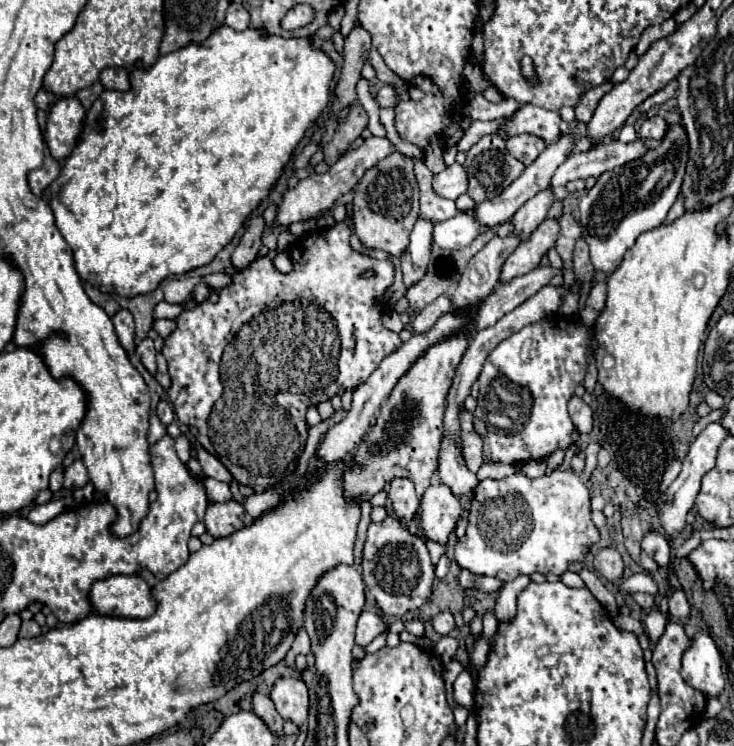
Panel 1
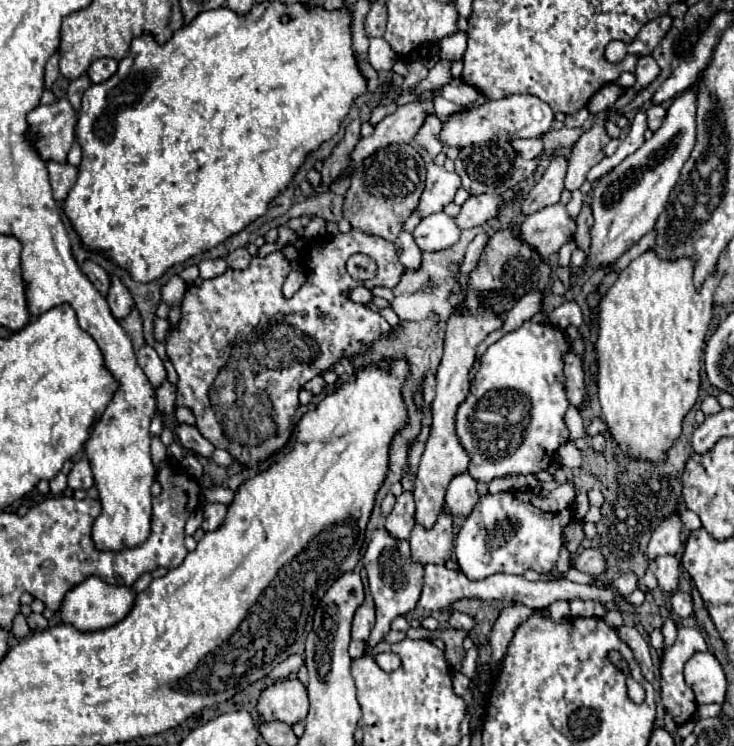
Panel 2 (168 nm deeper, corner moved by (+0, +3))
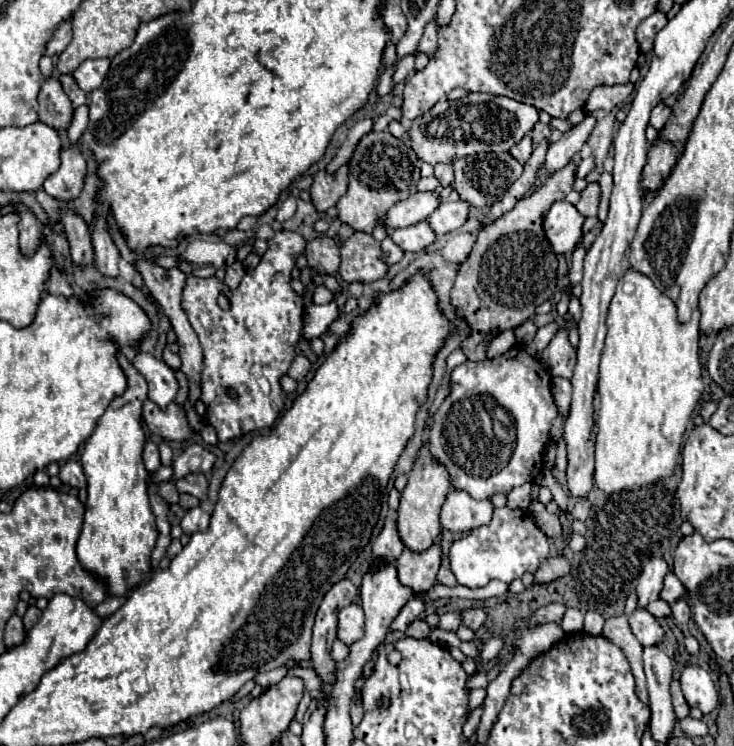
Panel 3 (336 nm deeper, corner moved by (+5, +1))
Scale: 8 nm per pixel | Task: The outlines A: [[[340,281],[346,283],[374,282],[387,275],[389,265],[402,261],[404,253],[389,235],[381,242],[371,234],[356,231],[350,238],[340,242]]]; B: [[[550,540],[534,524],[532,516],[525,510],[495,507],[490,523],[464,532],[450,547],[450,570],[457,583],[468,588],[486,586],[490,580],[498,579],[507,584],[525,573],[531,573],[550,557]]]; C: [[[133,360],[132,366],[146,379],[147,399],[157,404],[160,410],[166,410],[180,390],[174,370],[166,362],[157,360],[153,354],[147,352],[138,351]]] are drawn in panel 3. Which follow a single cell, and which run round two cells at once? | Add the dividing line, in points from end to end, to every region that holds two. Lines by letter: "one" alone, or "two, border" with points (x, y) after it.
A: two, border (380, 242), (381, 259), (388, 265)
B: one
C: one

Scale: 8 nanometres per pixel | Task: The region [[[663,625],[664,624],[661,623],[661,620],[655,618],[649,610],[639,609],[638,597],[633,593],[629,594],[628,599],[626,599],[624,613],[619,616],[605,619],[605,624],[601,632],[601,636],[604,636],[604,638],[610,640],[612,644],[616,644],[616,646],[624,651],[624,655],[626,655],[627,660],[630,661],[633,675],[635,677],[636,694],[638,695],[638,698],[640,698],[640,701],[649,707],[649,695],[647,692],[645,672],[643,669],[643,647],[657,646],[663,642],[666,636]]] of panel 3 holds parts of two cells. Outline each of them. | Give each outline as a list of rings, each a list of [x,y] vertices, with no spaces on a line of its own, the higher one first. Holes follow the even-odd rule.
[[[635,593],[629,594],[626,599],[624,613],[619,616],[605,619],[601,636],[607,638],[624,651],[627,660],[630,661],[633,675],[635,677],[636,694],[640,701],[650,707],[649,695],[647,692],[645,672],[643,669],[643,646],[640,644],[629,623],[629,616],[634,610],[639,609],[638,597]]]
[[[636,609],[629,616],[629,623],[636,639],[643,647],[657,646],[663,642],[666,632],[661,620],[655,618],[649,610]]]

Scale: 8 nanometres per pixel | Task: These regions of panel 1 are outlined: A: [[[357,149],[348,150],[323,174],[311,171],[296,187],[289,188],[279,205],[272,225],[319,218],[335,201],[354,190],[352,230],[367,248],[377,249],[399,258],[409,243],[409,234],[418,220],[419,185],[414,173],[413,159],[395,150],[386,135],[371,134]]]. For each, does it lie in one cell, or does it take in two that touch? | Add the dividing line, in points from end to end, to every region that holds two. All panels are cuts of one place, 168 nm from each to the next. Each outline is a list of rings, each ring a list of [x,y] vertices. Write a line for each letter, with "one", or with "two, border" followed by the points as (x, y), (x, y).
A: two, border (395, 150), (371, 166), (353, 187), (354, 189)

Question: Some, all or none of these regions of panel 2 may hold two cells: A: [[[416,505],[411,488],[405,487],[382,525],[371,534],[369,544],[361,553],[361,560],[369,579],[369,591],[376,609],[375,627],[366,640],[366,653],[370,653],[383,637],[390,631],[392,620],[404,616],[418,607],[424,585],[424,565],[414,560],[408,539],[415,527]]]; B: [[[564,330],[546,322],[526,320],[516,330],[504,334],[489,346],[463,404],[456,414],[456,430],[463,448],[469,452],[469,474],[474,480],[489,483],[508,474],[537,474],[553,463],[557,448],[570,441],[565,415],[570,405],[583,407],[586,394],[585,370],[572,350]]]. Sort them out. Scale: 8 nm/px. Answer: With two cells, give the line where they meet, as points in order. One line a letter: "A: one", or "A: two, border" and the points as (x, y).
A: two, border (382, 524), (391, 534), (401, 539), (407, 539)
B: two, border (572, 351), (564, 358), (565, 367), (563, 369), (564, 390), (570, 404)

